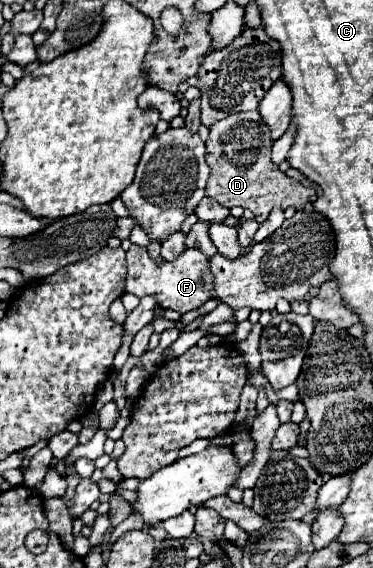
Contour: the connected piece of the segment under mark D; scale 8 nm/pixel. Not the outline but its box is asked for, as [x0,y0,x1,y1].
[205,112,315,224]

